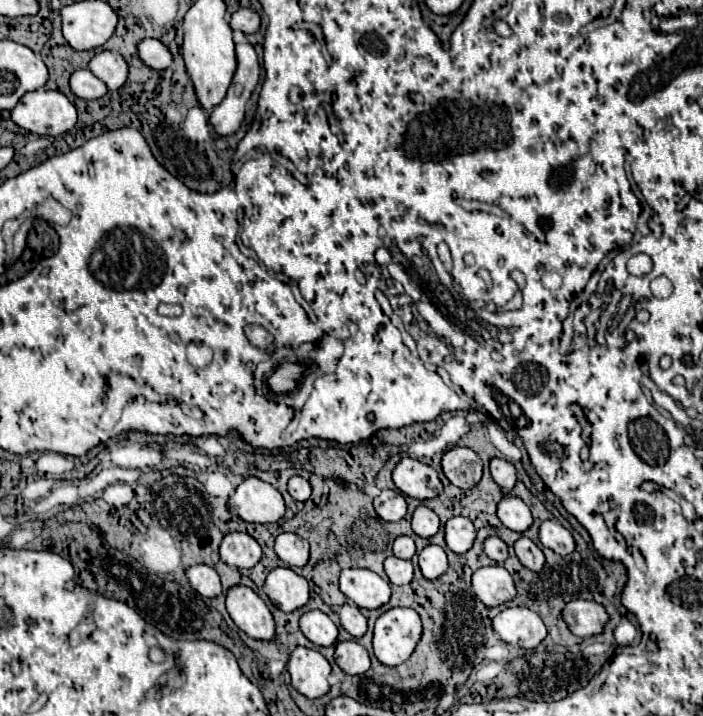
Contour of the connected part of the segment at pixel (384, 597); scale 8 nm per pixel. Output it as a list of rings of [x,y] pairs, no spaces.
[[[366,568],[342,570],[340,590],[356,606],[368,608],[368,610],[376,610],[376,608],[388,604],[388,600],[392,596],[390,584]]]

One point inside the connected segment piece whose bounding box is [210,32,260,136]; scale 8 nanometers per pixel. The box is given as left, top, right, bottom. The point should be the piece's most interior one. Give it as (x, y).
(227, 117)

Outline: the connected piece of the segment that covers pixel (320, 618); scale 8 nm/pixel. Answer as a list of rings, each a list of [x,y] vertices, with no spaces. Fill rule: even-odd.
[[[320,610],[306,612],[300,618],[300,630],[316,646],[334,646],[338,640],[338,626]]]

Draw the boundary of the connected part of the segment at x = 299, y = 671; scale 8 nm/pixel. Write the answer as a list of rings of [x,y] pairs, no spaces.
[[[298,646],[290,654],[288,672],[294,688],[306,698],[320,698],[330,692],[328,676],[332,674],[332,666],[318,650]]]

